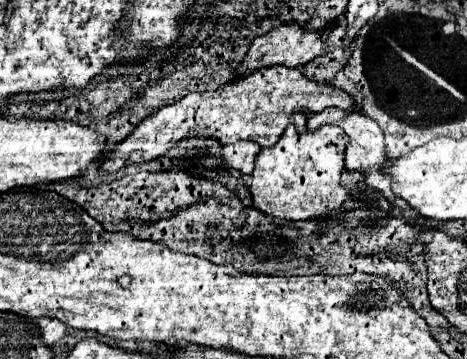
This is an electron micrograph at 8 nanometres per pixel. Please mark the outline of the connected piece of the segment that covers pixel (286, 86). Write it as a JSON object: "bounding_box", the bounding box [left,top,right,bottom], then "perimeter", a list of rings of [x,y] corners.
{"bounding_box":[101,66,357,172],"perimeter":[[[287,66],[259,68],[253,74],[223,84],[213,92],[211,90],[191,92],[179,102],[163,106],[157,114],[147,116],[127,136],[127,140],[115,146],[109,158],[103,160],[101,168],[109,172],[117,172],[127,162],[153,160],[157,156],[163,156],[169,148],[173,148],[177,140],[189,136],[217,138],[223,144],[231,144],[237,140],[253,140],[259,146],[267,148],[281,138],[283,130],[289,124],[295,124],[299,132],[307,132],[307,114],[321,112],[329,106],[337,106],[347,112],[357,110],[357,102],[351,94],[331,84],[313,82],[307,76],[303,76],[297,68],[287,68]]]}

